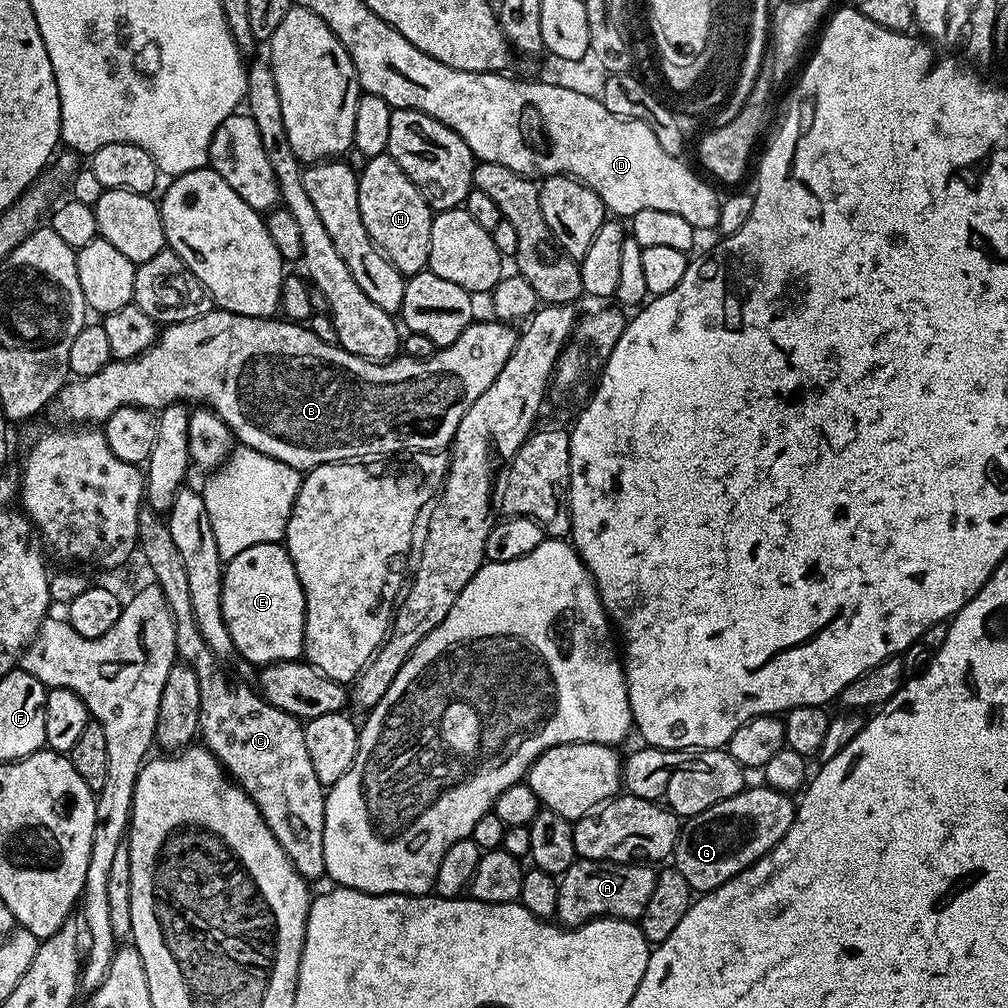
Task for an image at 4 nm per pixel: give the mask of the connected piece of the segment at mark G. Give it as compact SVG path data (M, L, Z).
M767 786L759 787L745 787L744 791L734 794L734 798L726 798L702 810L702 814L689 816L683 821L680 837L676 840L674 867L680 871L682 878L686 878L686 882L690 882L693 893L713 892L749 868L755 860L768 855L768 851L784 837L786 830L790 830L796 817L797 801L787 792L779 792Z

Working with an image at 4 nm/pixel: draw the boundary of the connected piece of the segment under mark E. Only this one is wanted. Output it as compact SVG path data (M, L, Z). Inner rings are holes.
M283 543L250 546L224 564L222 614L239 659L267 666L303 657L304 591Z

